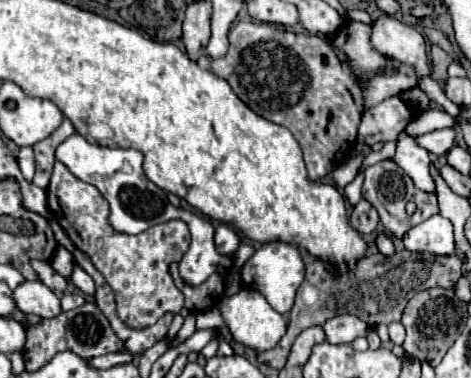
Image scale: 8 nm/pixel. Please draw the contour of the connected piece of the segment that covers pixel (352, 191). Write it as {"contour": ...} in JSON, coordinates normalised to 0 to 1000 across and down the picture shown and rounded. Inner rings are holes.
{"contour":[[[762,450],[758,466],[749,471],[749,481],[741,481],[741,487],[728,497],[728,513],[732,513],[732,524],[737,524],[745,540],[758,540],[762,524],[766,524],[766,487],[771,487],[771,450]]]}

